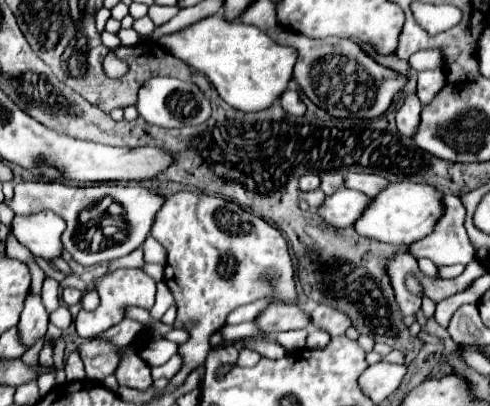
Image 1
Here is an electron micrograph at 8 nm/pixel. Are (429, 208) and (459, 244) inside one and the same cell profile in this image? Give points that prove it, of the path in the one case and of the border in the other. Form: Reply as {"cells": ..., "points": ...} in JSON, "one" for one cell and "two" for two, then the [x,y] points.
{"cells":"two","points":[[407,247],[433,232],[434,226],[437,225],[441,220],[442,214],[444,214],[444,194]]}

